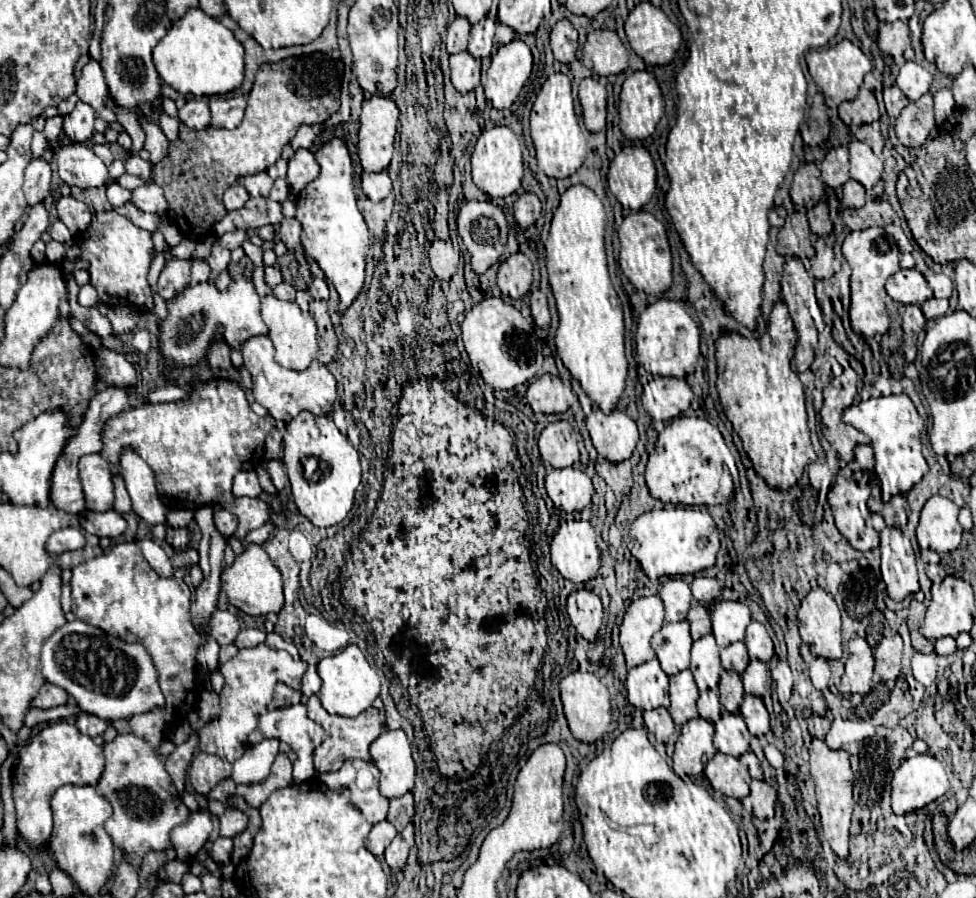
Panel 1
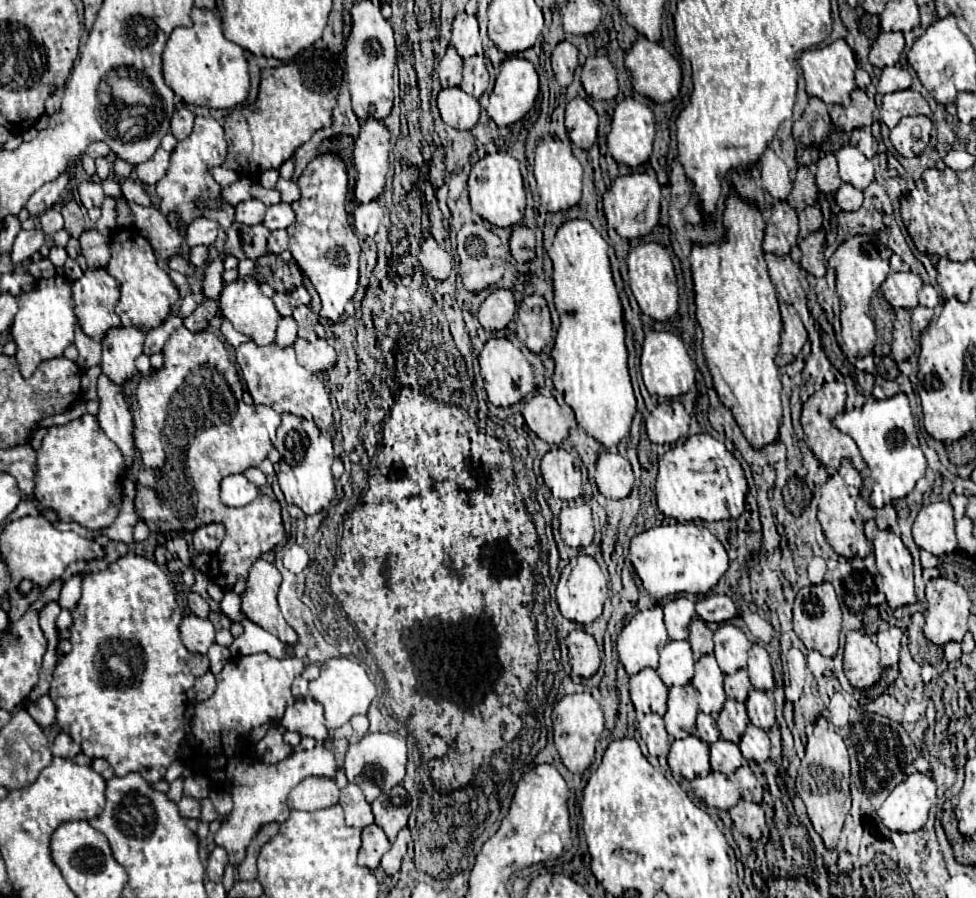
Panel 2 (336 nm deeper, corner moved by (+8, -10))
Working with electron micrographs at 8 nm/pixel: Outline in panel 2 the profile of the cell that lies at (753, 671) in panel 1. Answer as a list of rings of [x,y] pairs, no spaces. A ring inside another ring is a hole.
[[[751,689],[751,695],[745,701],[747,705],[747,713],[753,725],[761,727],[761,729],[769,729],[775,723],[775,709],[773,709],[773,701],[767,697],[765,691],[759,689]]]

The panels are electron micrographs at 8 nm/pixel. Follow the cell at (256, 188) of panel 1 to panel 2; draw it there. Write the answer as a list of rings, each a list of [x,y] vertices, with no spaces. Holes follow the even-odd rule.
[[[245,199],[239,205],[235,205],[235,221],[245,225],[259,225],[263,223],[263,215],[267,211],[267,205],[259,199]]]

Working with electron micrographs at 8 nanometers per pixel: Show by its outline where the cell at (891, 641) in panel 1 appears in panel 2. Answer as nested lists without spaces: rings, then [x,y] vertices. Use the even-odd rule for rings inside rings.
[[[885,627],[877,633],[877,645],[881,649],[881,667],[891,667],[899,661],[899,641],[903,633],[897,627]]]

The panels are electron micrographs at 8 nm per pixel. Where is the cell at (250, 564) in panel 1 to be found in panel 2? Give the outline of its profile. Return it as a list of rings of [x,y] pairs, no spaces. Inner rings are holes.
[[[257,559],[249,569],[247,589],[241,595],[241,611],[249,621],[279,637],[283,643],[297,643],[297,633],[285,623],[277,605],[279,585],[281,575],[277,567],[265,559]]]

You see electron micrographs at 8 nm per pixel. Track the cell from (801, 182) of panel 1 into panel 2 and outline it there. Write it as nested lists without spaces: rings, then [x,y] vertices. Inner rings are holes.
[[[799,167],[795,183],[793,183],[793,191],[789,195],[789,203],[795,209],[803,209],[807,205],[813,205],[817,201],[819,189],[815,185],[815,175],[811,173],[809,167]]]

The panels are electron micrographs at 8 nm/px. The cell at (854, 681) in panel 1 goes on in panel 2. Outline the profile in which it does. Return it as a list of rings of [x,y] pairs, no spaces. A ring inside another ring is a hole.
[[[849,631],[845,643],[843,671],[857,689],[873,687],[881,677],[880,650],[863,631]]]

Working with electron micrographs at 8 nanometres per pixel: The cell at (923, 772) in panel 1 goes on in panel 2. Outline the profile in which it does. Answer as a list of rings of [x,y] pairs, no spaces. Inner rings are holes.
[[[931,773],[907,775],[879,807],[877,815],[891,831],[917,831],[925,825],[931,805],[937,801],[937,785]]]

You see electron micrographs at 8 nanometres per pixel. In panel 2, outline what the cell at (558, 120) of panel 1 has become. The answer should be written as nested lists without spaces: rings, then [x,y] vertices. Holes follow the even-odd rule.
[[[553,133],[543,135],[539,139],[537,149],[535,149],[533,169],[535,169],[535,179],[537,179],[543,209],[555,213],[555,211],[569,209],[569,207],[579,203],[579,199],[581,199],[581,175],[583,175],[581,163],[573,155],[571,147],[567,143],[563,143],[563,141],[559,141]]]

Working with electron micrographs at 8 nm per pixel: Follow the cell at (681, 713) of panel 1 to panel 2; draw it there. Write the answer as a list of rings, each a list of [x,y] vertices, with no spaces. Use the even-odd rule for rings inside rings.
[[[691,685],[671,687],[667,699],[665,727],[673,739],[683,739],[695,733],[695,717],[697,717],[697,699],[695,689]]]

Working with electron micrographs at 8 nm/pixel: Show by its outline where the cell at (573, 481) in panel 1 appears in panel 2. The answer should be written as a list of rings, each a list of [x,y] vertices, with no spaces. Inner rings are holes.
[[[573,503],[559,513],[561,537],[569,547],[585,547],[593,539],[593,517],[587,503]]]

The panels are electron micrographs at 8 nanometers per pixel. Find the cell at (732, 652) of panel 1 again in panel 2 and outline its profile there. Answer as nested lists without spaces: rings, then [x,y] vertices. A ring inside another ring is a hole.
[[[739,669],[733,675],[725,675],[727,697],[737,699],[737,701],[745,701],[747,695],[749,695],[749,689],[751,689],[751,681],[749,681],[745,669]]]

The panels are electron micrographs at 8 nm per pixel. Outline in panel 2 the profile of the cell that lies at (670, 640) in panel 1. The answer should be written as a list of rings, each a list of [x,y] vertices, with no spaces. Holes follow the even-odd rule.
[[[669,641],[661,651],[659,677],[667,687],[687,685],[693,677],[693,653],[687,641]]]

